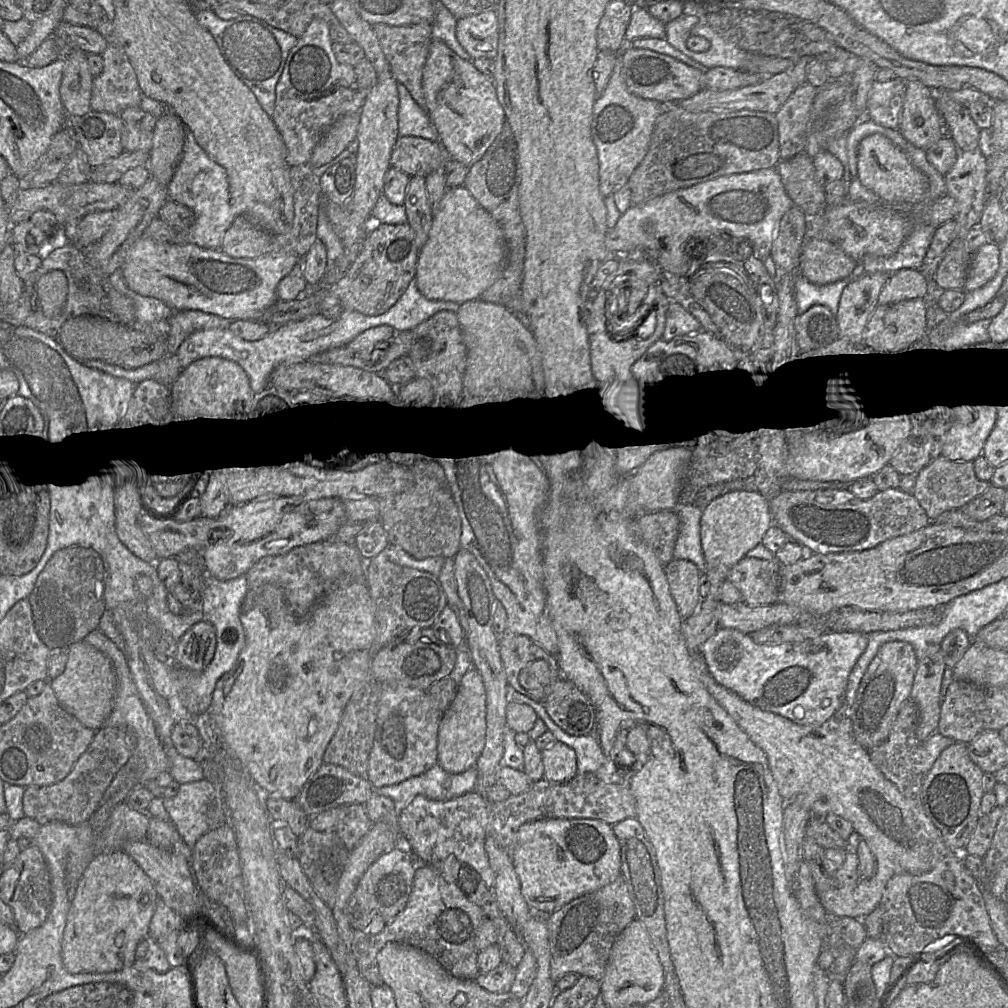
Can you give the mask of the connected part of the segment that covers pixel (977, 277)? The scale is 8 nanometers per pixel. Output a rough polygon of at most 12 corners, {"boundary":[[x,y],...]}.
{"boundary":[[982,245],[971,255],[963,290],[993,279],[1000,246]]}

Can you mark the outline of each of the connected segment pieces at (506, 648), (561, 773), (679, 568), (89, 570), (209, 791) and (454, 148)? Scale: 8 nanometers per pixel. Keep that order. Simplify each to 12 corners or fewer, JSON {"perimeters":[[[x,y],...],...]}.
{"perimeters":[[[500,636],[499,649],[510,691],[543,705],[553,685],[527,690],[519,676],[545,660],[554,681],[558,656],[528,636]],[[556,741],[541,751],[544,779],[578,774],[576,753]],[[673,559],[664,572],[681,618],[700,602],[700,571]],[[57,550],[27,599],[49,649],[98,629],[104,565]],[[181,784],[163,799],[169,820],[191,850],[210,831],[213,784]],[[432,38],[426,112],[449,158],[475,164],[506,121],[492,77]]]}

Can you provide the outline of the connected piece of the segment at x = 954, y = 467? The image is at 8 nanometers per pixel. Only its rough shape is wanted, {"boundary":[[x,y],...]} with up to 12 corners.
{"boundary":[[938,457],[912,495],[933,522],[989,486],[972,462]]}

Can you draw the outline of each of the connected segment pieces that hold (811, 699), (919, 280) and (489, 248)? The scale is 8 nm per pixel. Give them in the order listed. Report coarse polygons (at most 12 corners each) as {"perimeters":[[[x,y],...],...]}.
{"perimeters":[[[719,627],[701,652],[750,704],[821,725],[867,634],[760,645]],[[920,270],[891,274],[878,305],[926,300],[928,279]],[[448,188],[414,279],[429,300],[479,299],[507,266],[503,231]]]}

